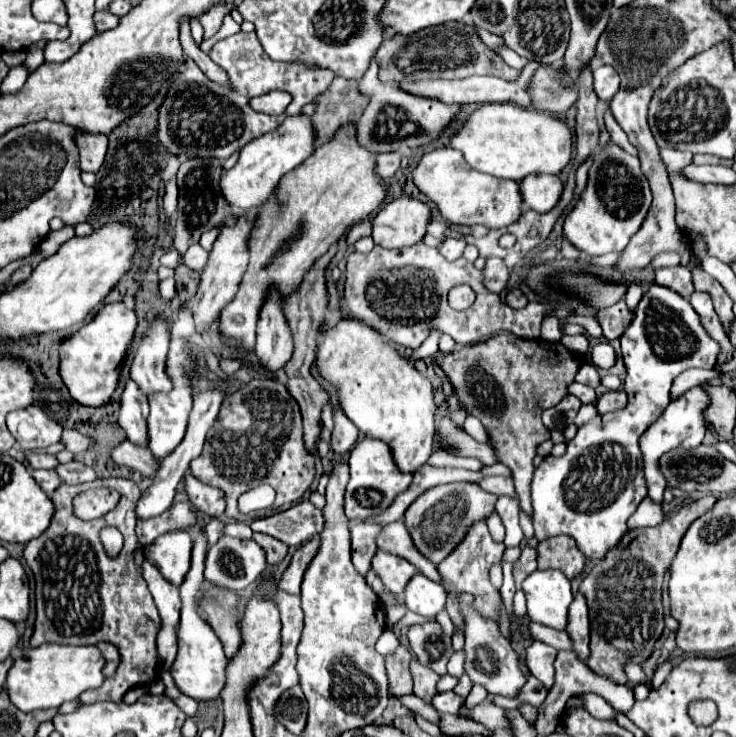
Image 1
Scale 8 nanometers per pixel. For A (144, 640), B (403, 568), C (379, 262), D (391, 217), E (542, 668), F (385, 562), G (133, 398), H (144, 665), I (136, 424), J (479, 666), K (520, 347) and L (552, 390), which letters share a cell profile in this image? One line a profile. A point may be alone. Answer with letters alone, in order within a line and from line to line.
A H
B F
C
D
E
G I
J
K L

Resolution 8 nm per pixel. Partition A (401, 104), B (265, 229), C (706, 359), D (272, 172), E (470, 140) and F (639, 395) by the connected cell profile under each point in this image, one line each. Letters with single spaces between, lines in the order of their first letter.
A
B
C F
D
E

